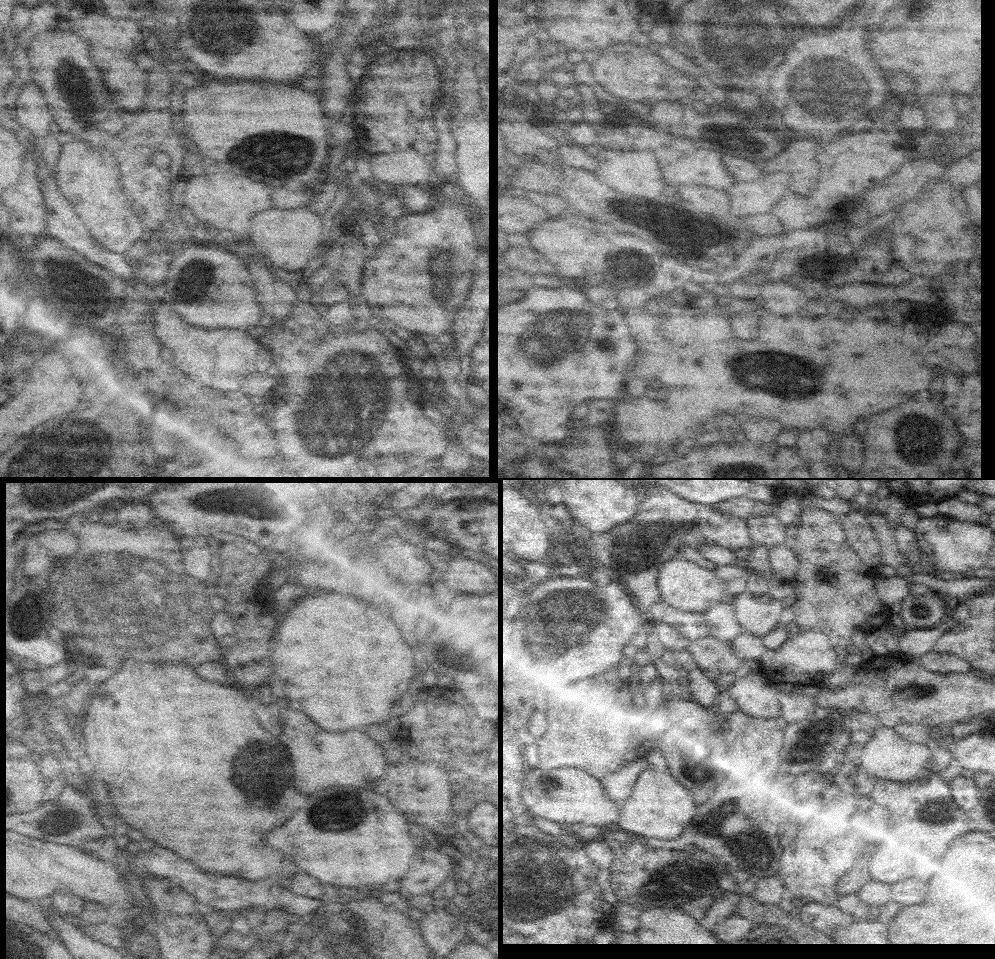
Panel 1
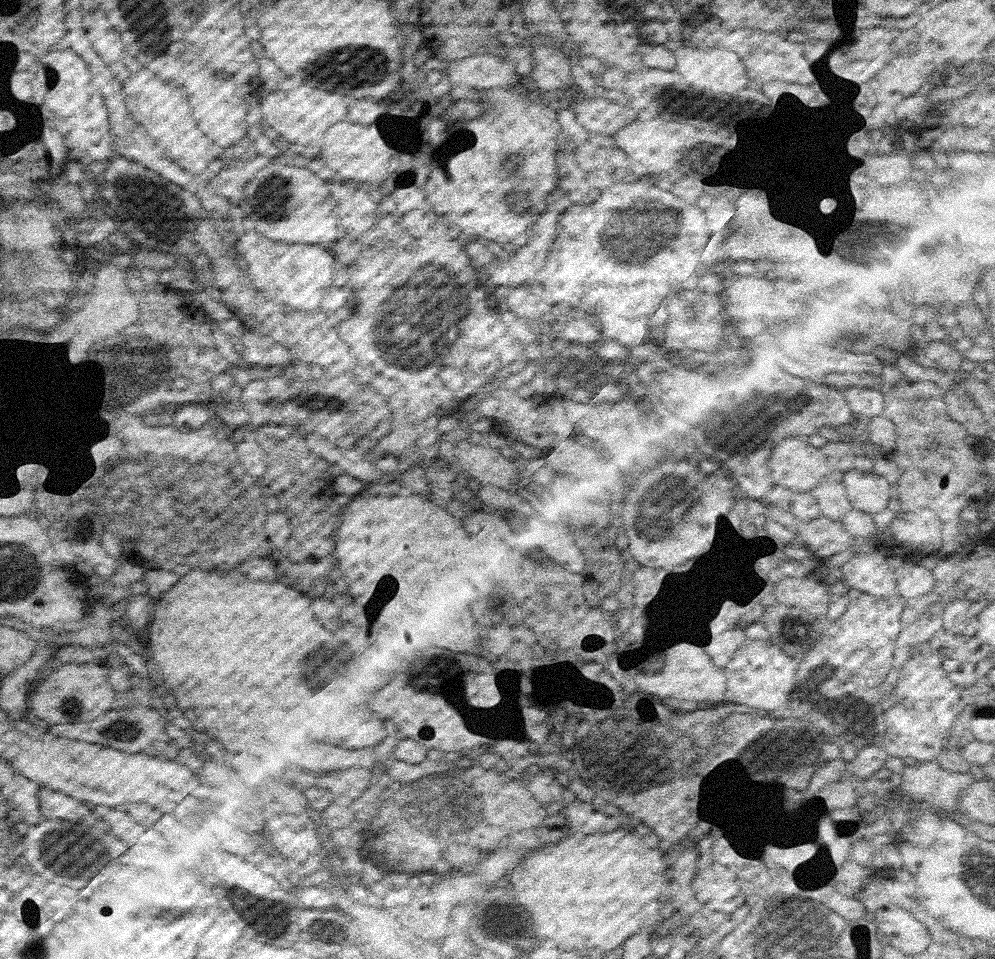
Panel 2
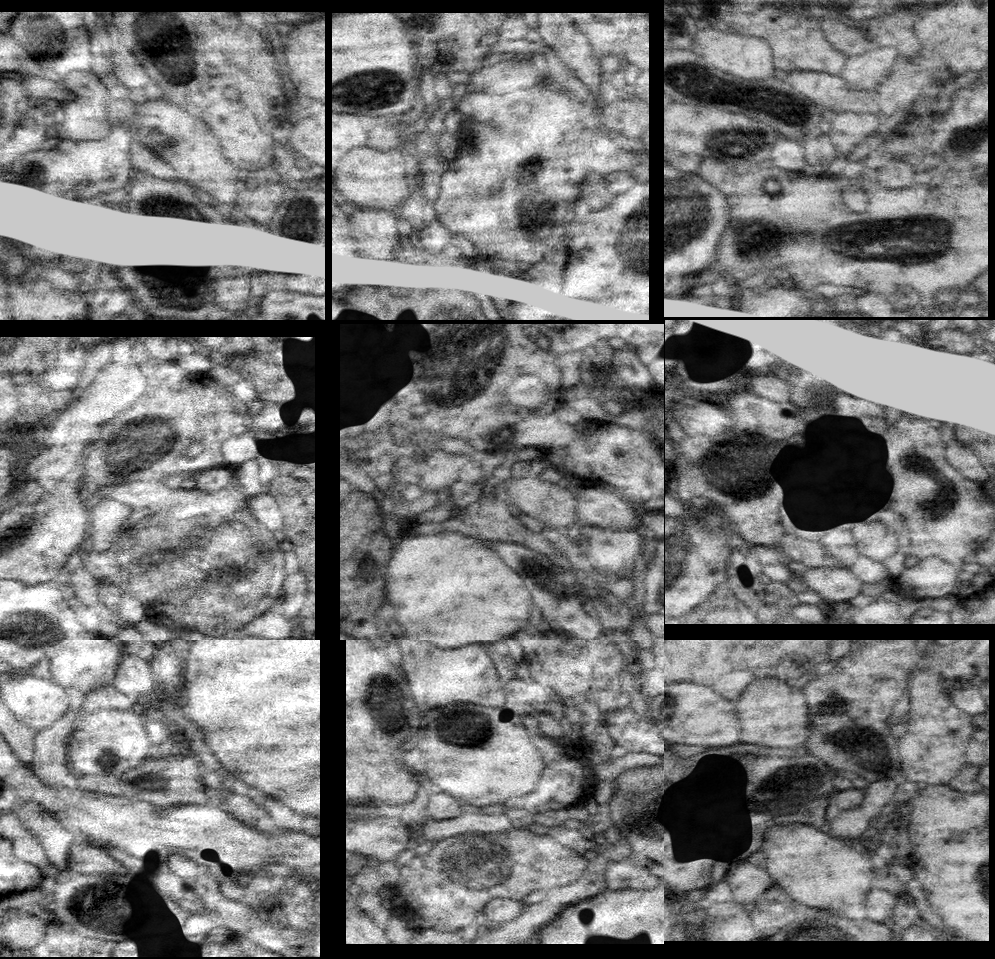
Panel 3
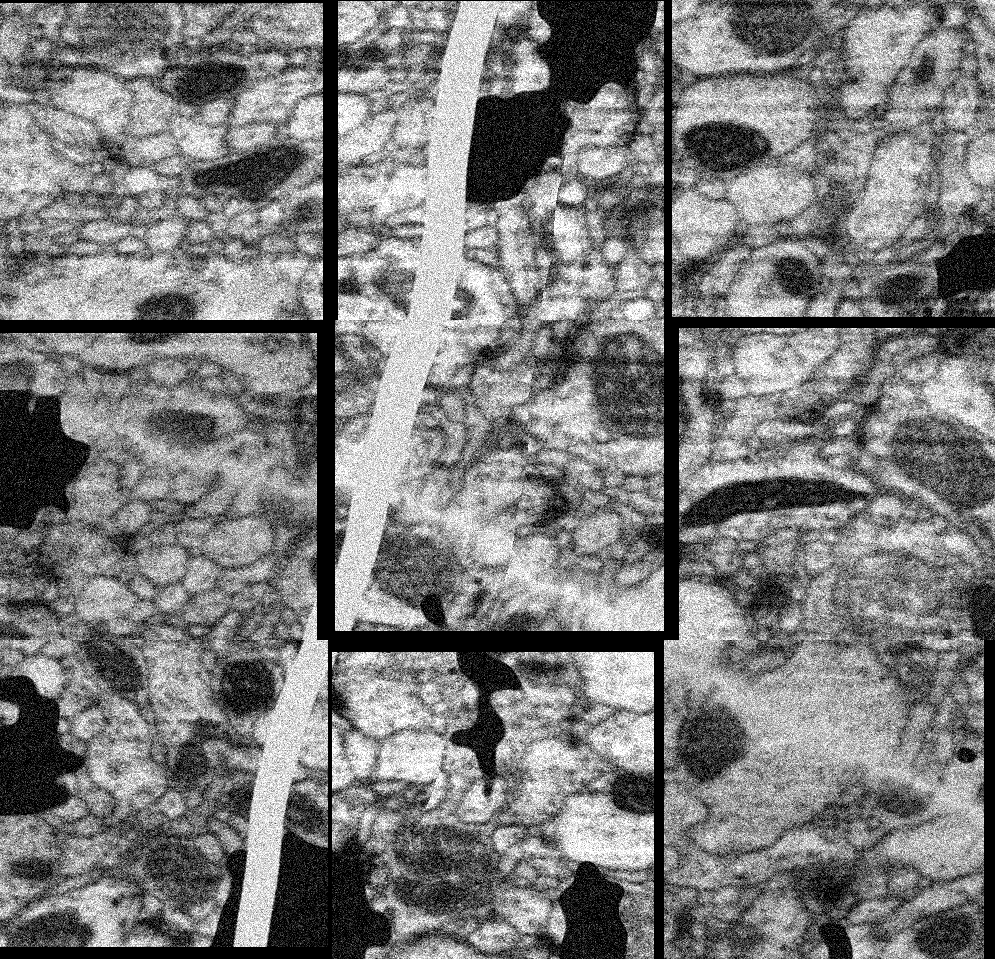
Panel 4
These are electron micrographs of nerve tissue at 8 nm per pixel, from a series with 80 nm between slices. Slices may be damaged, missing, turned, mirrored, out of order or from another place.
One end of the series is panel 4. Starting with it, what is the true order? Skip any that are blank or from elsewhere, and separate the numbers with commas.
4, 1, 2, 3

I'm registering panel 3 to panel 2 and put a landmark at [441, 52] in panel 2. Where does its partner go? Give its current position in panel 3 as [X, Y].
[455, 66]

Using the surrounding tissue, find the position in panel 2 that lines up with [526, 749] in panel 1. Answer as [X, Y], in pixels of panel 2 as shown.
[622, 624]

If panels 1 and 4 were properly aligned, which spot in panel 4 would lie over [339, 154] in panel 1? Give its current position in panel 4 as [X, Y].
[653, 148]

